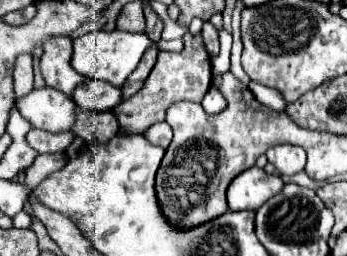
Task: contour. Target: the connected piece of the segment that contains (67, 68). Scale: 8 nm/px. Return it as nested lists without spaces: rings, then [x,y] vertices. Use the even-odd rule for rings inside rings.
[[[49,36],[43,40],[39,68],[45,84],[65,92],[67,96],[83,80],[83,76],[79,76],[79,72],[75,72],[71,66],[71,38],[67,36]]]

